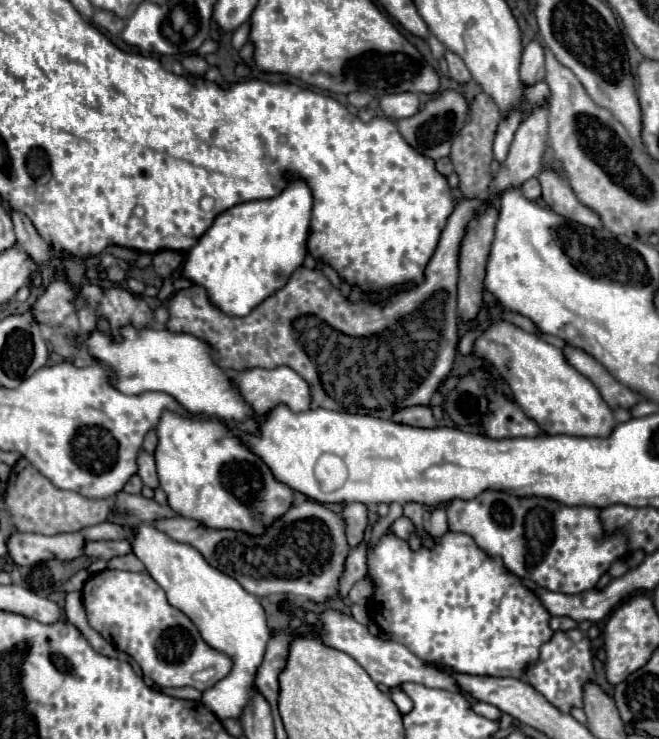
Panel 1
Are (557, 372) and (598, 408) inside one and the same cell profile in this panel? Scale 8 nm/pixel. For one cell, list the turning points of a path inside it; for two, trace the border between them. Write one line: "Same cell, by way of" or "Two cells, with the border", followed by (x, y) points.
Same cell, by way of (574, 376)

